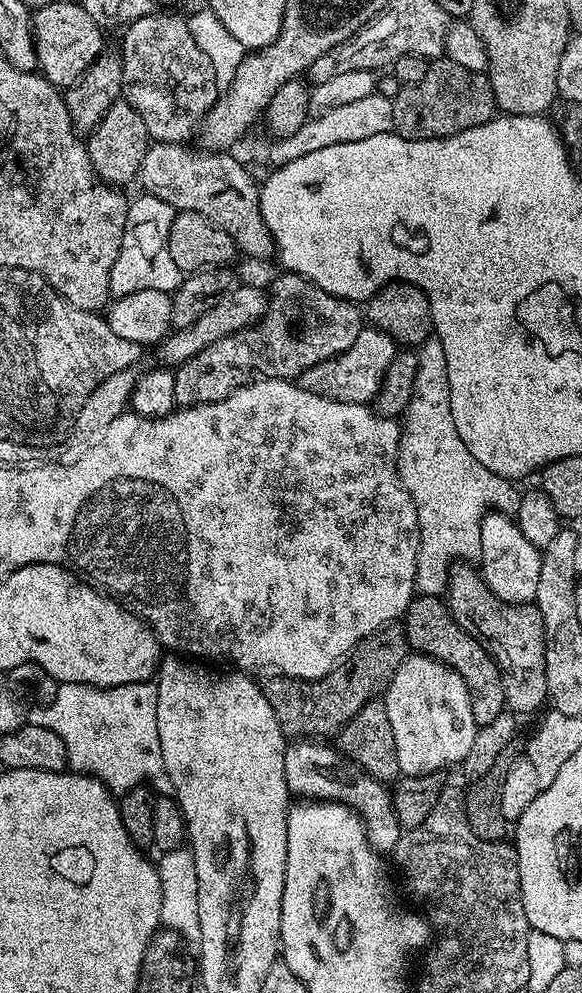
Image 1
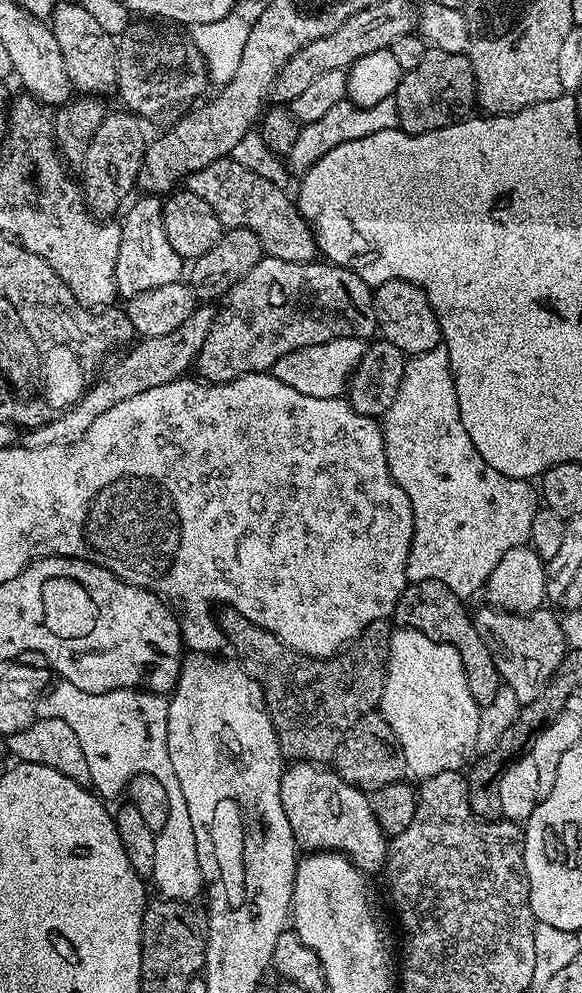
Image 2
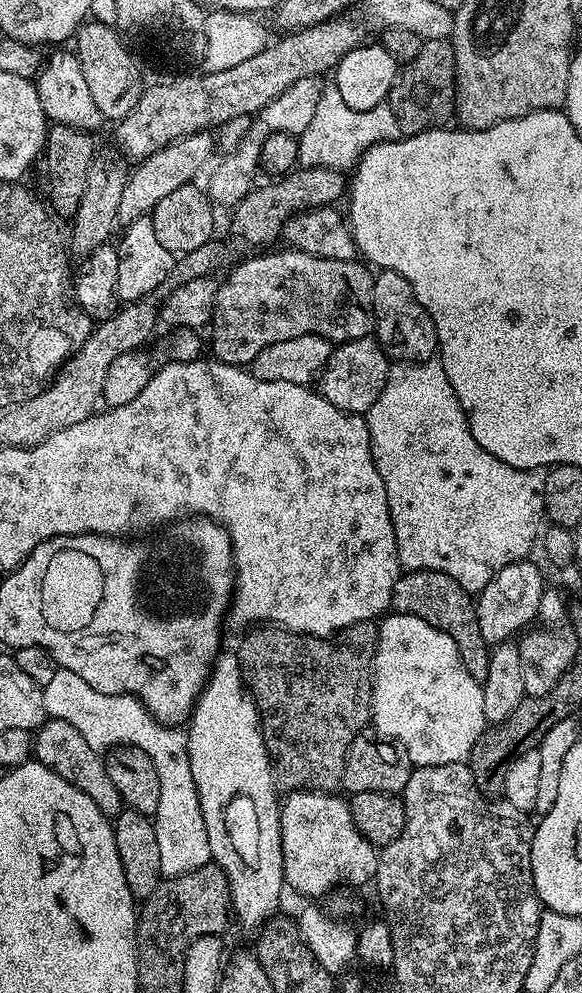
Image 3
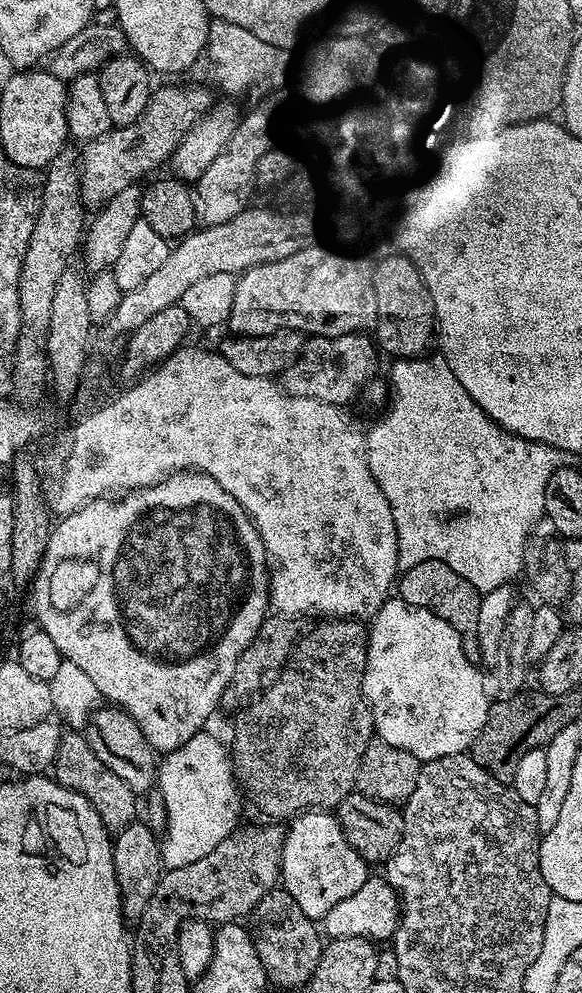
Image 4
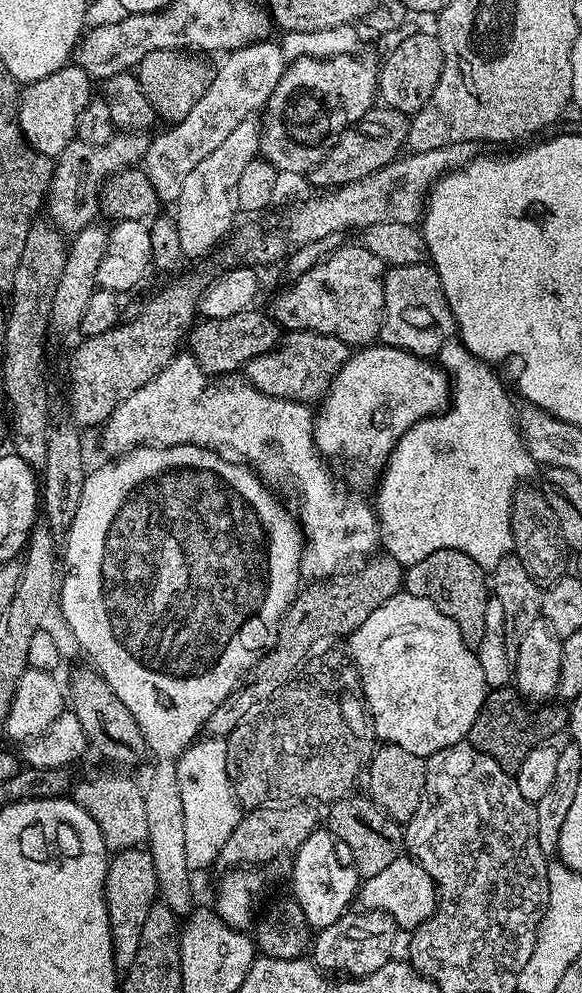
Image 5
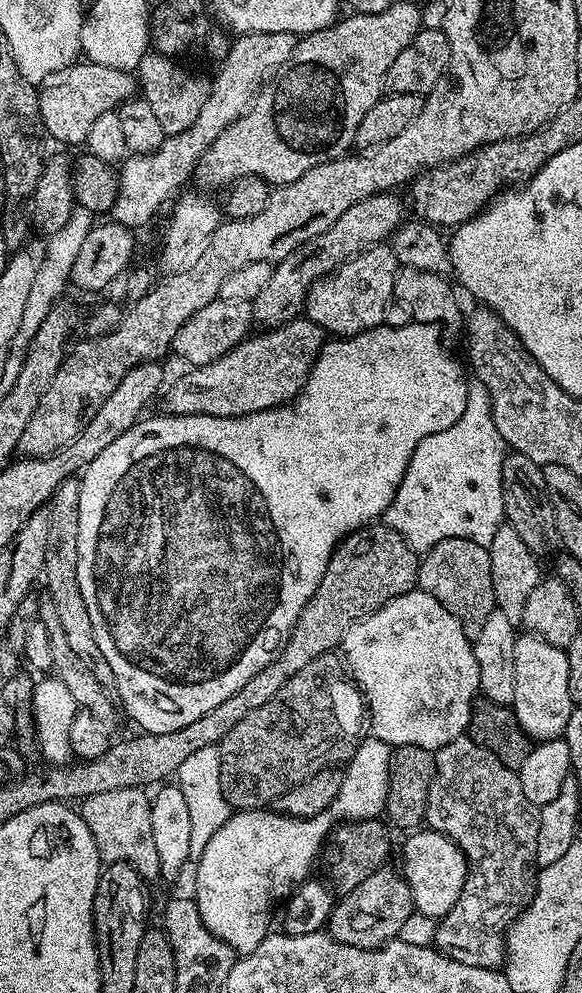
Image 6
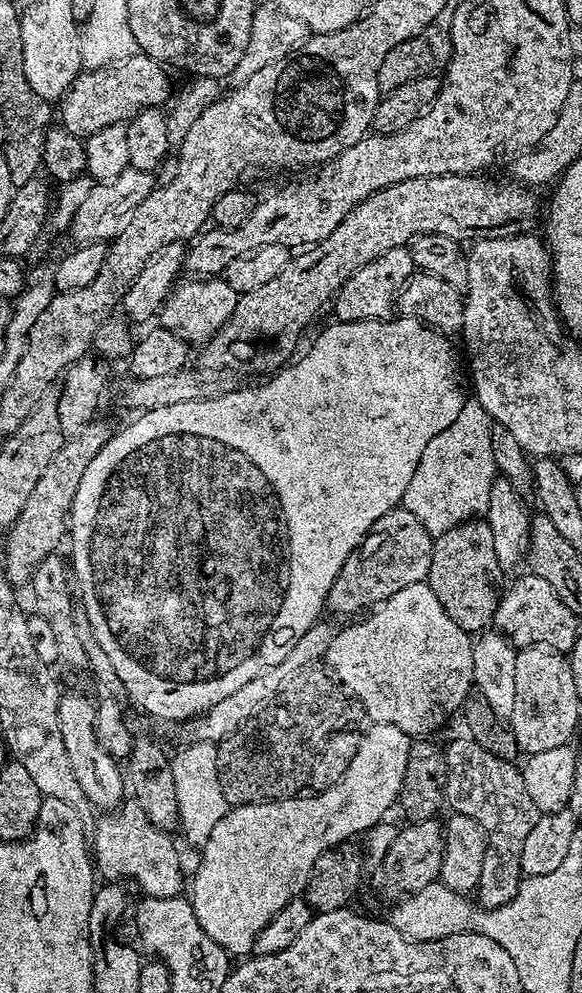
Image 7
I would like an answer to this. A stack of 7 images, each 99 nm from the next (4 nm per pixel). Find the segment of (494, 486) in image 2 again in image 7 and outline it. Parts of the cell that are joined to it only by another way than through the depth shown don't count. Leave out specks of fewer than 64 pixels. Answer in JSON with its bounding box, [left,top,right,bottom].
[402,398,498,537]

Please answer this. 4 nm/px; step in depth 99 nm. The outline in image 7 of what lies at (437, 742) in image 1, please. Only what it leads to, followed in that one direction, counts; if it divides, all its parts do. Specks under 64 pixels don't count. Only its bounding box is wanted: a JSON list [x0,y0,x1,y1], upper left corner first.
[326,582,473,738]

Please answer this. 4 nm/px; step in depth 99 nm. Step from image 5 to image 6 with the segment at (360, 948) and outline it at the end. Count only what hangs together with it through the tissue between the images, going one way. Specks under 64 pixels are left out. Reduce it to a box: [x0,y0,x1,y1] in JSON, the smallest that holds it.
[326,867,413,948]

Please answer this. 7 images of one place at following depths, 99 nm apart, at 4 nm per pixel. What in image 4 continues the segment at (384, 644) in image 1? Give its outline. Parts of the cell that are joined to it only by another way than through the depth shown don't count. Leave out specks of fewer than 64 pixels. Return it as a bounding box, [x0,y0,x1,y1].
[230,618,374,818]

